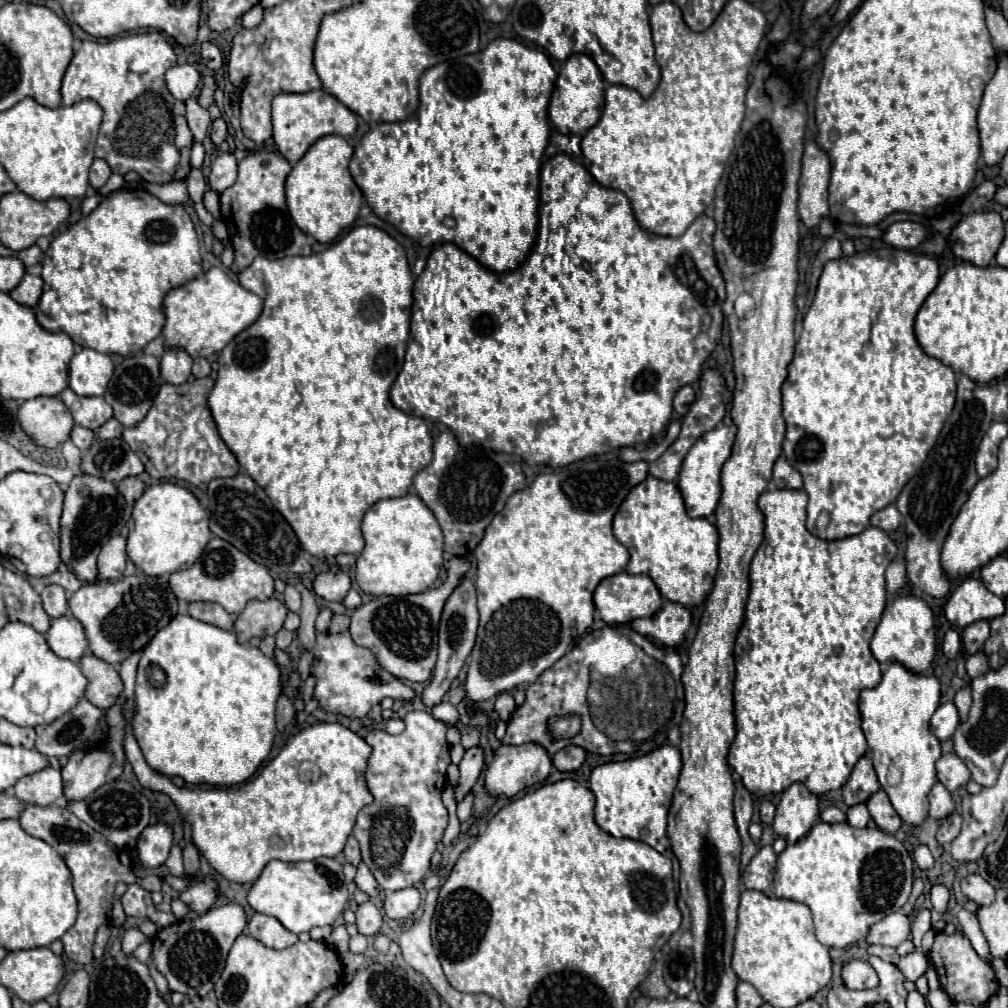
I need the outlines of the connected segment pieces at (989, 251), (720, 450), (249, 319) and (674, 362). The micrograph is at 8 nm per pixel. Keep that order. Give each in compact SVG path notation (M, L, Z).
M994 211L966 215L950 233L954 255L980 267L990 265L1002 239L1004 221Z
M718 423L702 439L698 439L690 447L688 455L684 457L684 463L678 475L678 489L682 493L682 499L690 517L708 517L710 513L714 513L720 499L720 469L722 469L722 463L730 457L734 439L736 439L734 429L726 427L724 423Z
M212 267L208 273L172 289L164 299L166 325L162 329L166 347L182 347L192 357L210 357L220 353L240 331L250 327L262 313L264 301L244 289L224 269Z
M564 153L552 157L540 173L538 237L530 257L516 271L488 271L454 243L442 243L430 253L424 273L414 283L414 305L406 361L390 389L392 403L408 415L444 423L454 431L458 443L462 445L482 445L490 447L492 451L518 455L528 465L564 467L588 455L602 455L612 449L648 441L650 437L666 429L672 417L672 399L676 391L700 379L702 363L710 357L722 337L722 303L726 301L726 287L714 259L714 231L714 219L710 219L708 215L700 215L680 237L660 237L648 233L634 219L630 201L622 191L602 187L582 165L574 163Z

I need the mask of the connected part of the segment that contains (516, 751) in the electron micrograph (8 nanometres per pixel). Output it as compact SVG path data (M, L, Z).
M526 743L526 745L500 745L494 751L494 759L486 765L486 773L484 773L484 787L490 795L506 795L506 797L514 797L520 791L524 791L528 785L540 783L548 777L548 773L552 771L552 759L550 755L538 747L536 743Z

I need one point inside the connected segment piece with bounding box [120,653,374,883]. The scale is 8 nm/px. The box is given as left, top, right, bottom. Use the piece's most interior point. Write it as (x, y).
(302, 805)

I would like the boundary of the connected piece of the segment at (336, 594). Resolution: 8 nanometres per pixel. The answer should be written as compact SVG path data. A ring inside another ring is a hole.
M340 571L340 573L322 573L314 581L314 593L326 601L344 601L346 593L350 591L350 577Z

